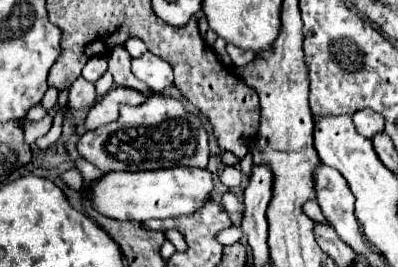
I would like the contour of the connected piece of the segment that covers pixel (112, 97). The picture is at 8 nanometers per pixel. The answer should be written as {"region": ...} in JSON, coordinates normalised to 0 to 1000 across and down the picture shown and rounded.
{"region":[[[289,322],[279,330],[254,382],[244,382],[214,449],[219,487],[239,487],[249,472],[279,464],[289,457],[289,442],[299,442],[299,397],[304,390],[329,390],[329,397],[349,397],[364,382],[364,367],[379,367],[379,352],[349,352],[349,337],[309,337],[309,322]]]}

